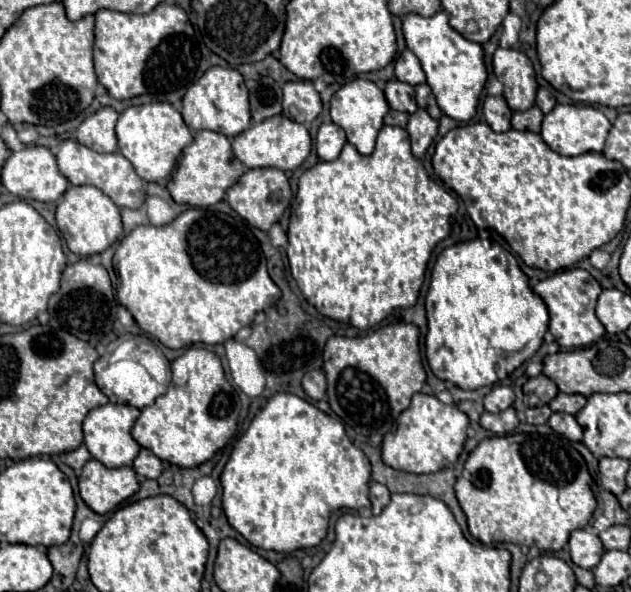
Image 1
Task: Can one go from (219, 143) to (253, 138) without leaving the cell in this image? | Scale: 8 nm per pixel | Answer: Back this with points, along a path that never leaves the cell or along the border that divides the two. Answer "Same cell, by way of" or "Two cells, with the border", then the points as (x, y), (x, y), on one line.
Two cells, with the border (231, 140), (232, 149), (235, 153), (235, 156), (246, 166), (246, 169)

